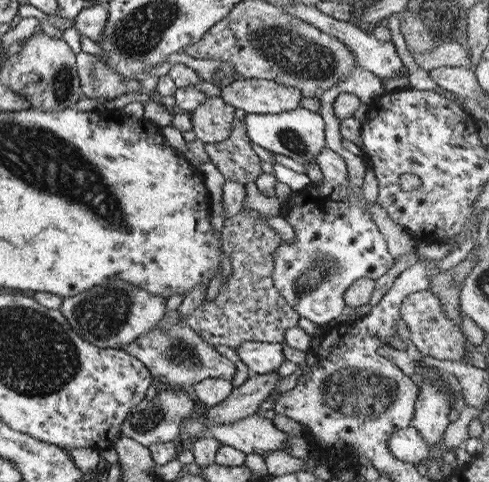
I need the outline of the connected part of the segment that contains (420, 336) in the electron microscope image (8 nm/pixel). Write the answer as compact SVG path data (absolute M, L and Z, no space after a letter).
M431 290L417 291L410 294L401 304L401 317L408 324L410 343L413 350L422 352L425 356L432 356L438 360L462 360L466 349L466 336L462 327L452 320L442 309L440 297Z

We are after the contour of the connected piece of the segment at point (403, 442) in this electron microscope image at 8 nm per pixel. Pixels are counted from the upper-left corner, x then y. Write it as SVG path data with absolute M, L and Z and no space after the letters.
M412 427L398 430L387 440L388 450L402 462L418 463L428 458L430 447L426 440Z

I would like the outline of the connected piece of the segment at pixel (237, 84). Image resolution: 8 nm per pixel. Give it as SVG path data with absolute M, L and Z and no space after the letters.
M264 78L234 80L221 90L224 101L246 113L280 114L300 108L302 91Z

